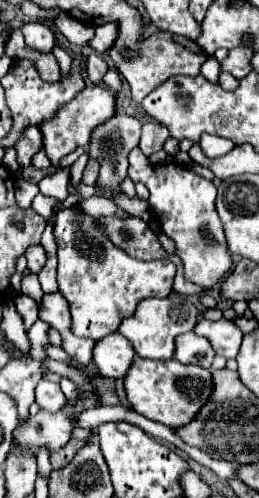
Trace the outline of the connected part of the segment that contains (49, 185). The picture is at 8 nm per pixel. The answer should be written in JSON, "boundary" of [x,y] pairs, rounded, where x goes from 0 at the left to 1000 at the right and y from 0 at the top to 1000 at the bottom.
{"boundary":[[[266,339],[212,343],[181,355],[166,355],[158,367],[151,367],[151,380],[174,396],[205,396],[205,400],[228,400],[228,404],[259,400],[259,392],[266,392],[259,376],[266,376]]]}

